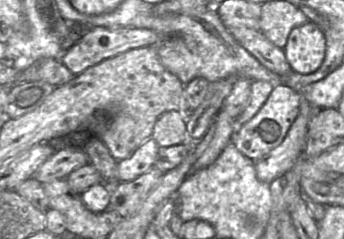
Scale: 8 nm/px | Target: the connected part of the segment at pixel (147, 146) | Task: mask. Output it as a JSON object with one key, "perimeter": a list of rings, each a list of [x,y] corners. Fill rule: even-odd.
{"perimeter":[[[152,137],[145,140],[130,157],[118,162],[119,182],[132,181],[148,172],[154,166],[160,149]]]}

